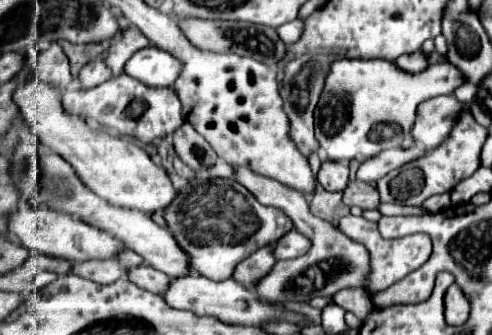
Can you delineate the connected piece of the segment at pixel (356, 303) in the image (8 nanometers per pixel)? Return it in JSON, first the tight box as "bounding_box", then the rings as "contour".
{"bounding_box":[332,289,372,319],"contour":[[[342,289],[342,293],[336,293],[332,301],[342,309],[352,311],[360,319],[364,319],[372,311],[372,303],[366,289]]]}

